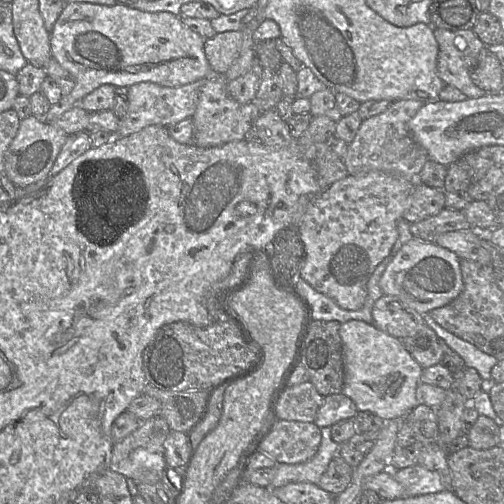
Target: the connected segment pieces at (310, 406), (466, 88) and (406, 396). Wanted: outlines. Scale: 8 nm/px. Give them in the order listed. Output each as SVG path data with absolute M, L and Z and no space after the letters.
M307 381L291 385L281 394L276 404L276 413L281 420L314 422L323 402L324 397Z
M434 28L439 52L437 73L448 85L463 92L467 98L480 98L487 94L474 84L471 73L478 63L479 54L486 45L472 30L450 31Z
M361 320L340 325L344 384L342 393L356 405L357 411L369 411L388 421L405 417L417 406L416 389L422 368L401 341Z

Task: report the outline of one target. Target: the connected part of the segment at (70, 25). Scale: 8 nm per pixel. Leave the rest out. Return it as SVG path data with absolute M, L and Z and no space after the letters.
M66 3L50 32L50 46L52 57L74 77L75 86L69 95L51 105L43 120L54 121L104 84L129 88L137 83L152 82L165 87L179 87L202 78L210 78L213 71L204 52L205 40L171 12L146 12L120 3L112 6Z

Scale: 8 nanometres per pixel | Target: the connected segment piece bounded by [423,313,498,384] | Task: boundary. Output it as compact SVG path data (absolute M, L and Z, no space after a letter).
M429 313L424 314L423 317L427 326L431 328L438 337L442 338L452 350L461 356L466 368L474 368L486 384L493 383L491 370L498 362L496 358L445 330L433 320Z

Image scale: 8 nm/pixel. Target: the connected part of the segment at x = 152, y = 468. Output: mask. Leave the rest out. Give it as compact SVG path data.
M161 415L141 421L136 430L114 444L110 469L133 479L136 484L154 484L161 481L167 466L163 444L170 431L168 423Z

